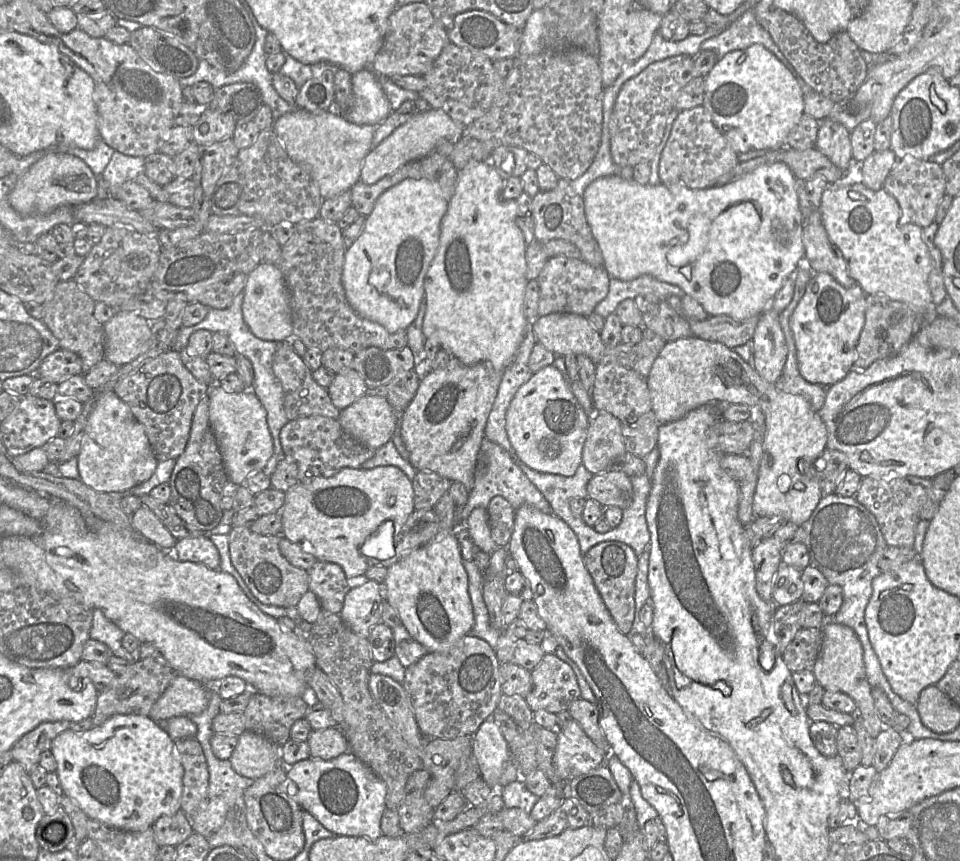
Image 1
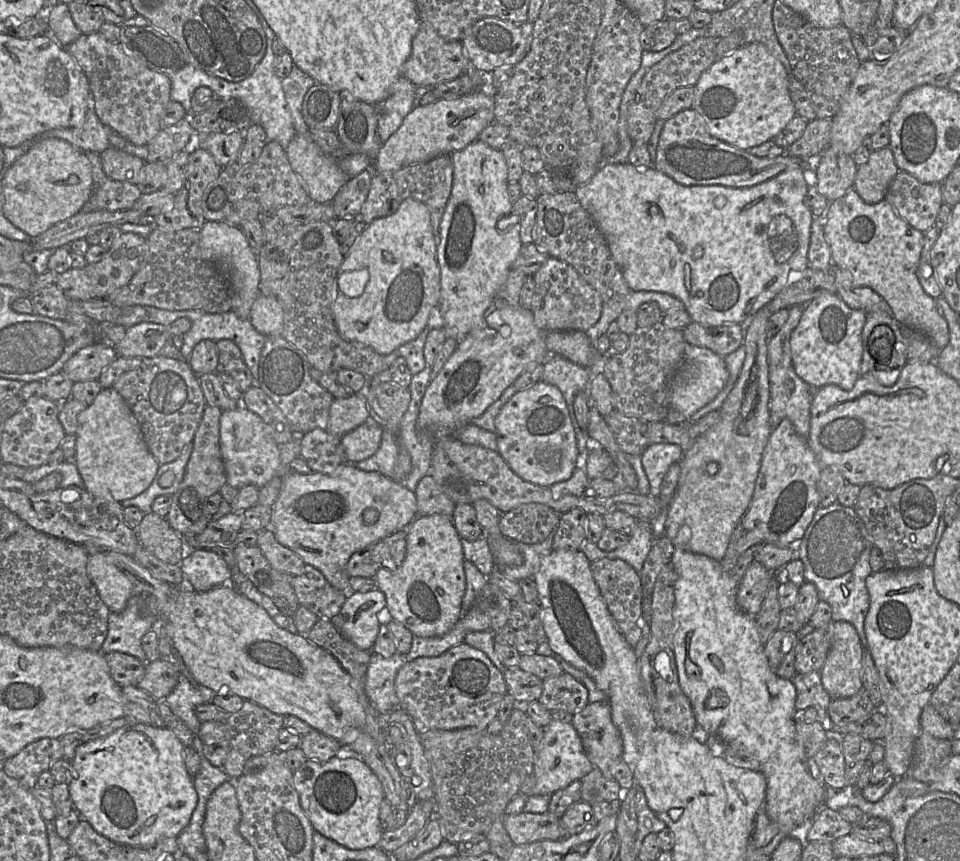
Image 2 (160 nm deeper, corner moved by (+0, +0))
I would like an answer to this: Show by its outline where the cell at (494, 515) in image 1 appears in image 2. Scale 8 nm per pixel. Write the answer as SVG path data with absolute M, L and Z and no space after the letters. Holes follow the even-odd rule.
M522 504L502 514L499 528L515 542L537 544L555 533L561 514L545 504Z

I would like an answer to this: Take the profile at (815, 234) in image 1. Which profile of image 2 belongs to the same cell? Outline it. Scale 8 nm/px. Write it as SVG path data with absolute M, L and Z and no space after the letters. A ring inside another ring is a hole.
M831 265L829 271L834 276L837 295L850 308L861 310L866 314L874 311L891 311L887 302L870 287L854 285L848 272L835 265Z

